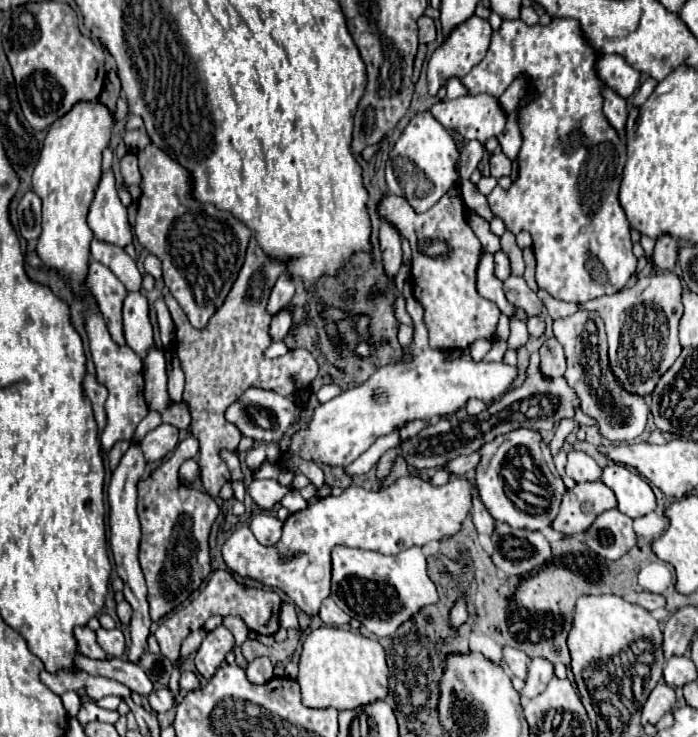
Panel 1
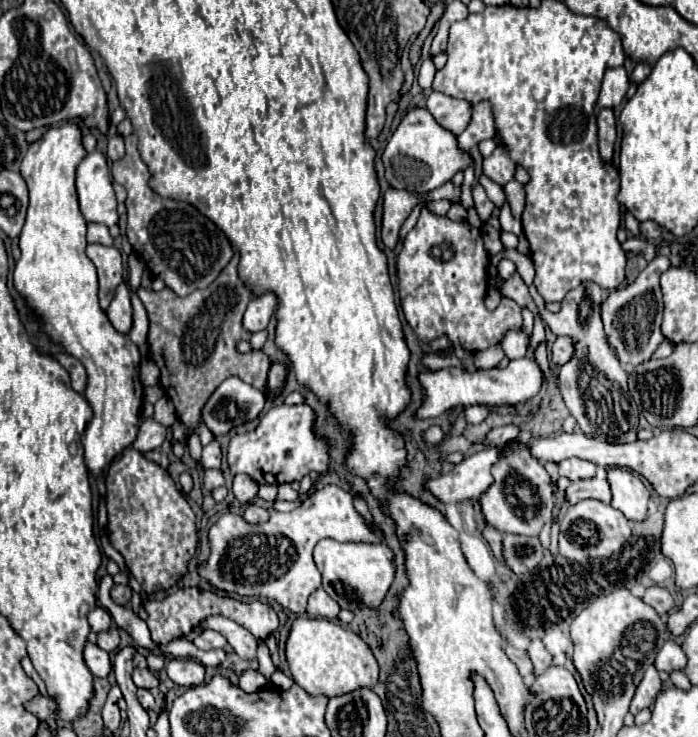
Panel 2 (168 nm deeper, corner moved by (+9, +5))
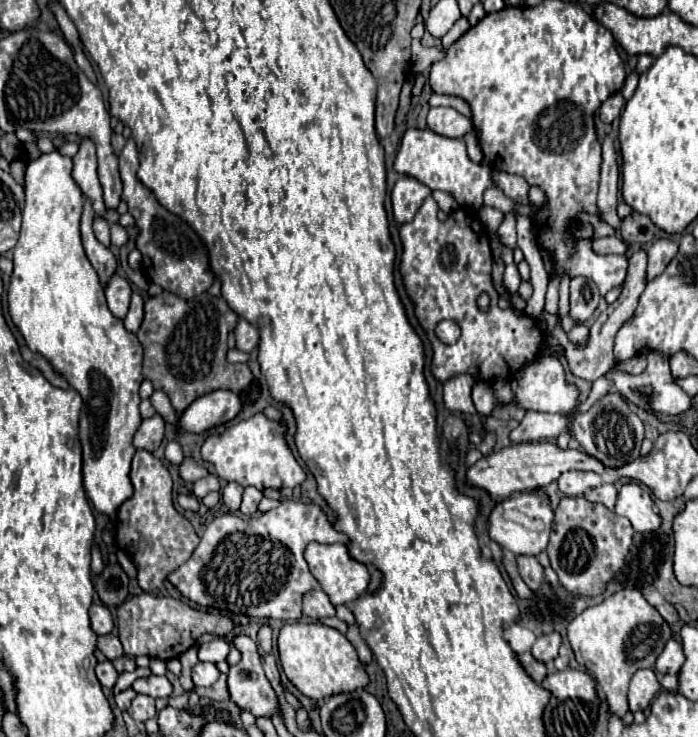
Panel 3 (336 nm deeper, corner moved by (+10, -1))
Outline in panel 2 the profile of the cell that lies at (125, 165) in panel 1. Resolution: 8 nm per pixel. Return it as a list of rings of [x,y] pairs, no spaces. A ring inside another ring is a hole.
[[[116,134],[114,138],[110,138],[108,140],[108,158],[112,160],[112,162],[116,162],[118,158],[122,158],[124,154],[126,154],[126,150],[124,150],[124,140],[122,140],[122,136],[120,134]]]

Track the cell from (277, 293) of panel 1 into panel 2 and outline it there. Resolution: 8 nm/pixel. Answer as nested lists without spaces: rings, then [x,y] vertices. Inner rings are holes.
[[[260,294],[260,296],[254,296],[244,312],[244,328],[250,330],[250,332],[258,332],[258,330],[264,330],[276,310],[276,304],[278,304],[278,298],[276,294]]]

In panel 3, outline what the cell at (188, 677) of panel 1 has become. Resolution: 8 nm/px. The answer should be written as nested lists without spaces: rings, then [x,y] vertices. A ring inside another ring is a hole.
[[[197,662],[197,664],[193,666],[191,676],[193,676],[195,686],[211,686],[213,682],[217,682],[219,670],[217,670],[215,664],[209,664],[209,662]]]

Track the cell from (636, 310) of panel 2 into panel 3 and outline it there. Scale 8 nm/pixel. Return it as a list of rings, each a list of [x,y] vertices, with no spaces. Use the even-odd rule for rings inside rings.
[[[659,238],[647,248],[647,254],[649,254],[647,280],[653,280],[655,276],[659,276],[665,270],[669,260],[677,254],[677,244],[669,238]]]

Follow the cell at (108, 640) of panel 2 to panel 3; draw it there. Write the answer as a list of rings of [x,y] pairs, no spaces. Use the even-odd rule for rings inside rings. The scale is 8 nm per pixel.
[[[105,634],[97,640],[97,648],[109,658],[109,660],[115,660],[119,656],[123,656],[123,646],[119,642],[119,638],[115,634]]]

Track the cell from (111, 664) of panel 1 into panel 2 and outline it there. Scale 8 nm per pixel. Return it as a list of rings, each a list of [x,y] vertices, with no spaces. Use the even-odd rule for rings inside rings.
[[[134,668],[132,680],[134,680],[134,684],[136,684],[138,688],[154,688],[154,686],[160,684],[158,678],[154,678],[148,670],[140,670],[140,668]]]

